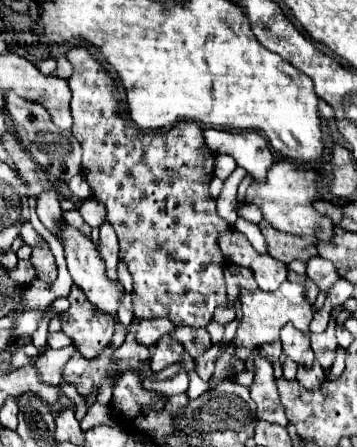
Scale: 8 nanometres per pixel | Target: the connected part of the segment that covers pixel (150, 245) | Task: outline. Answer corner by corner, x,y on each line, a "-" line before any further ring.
72,47
66,57
74,67
68,83
72,91
72,135
82,145
82,175
94,199
106,207
108,221
120,239
120,257
128,263
134,279
134,315
138,319
166,317
174,325
206,327
212,321
214,309
228,303
224,285
226,259
216,239
230,227
218,217
216,203
208,197
208,185
214,175
214,153
204,143
202,127
186,123
186,135
176,137
176,141
166,141
164,135
148,137
136,125
126,123
118,85
86,47

